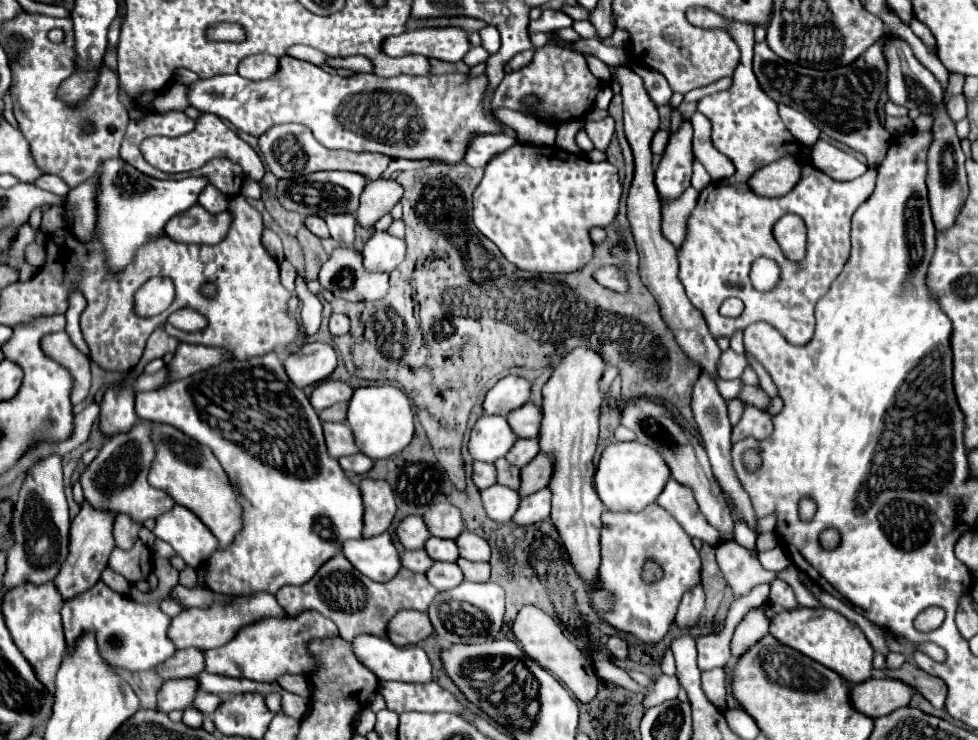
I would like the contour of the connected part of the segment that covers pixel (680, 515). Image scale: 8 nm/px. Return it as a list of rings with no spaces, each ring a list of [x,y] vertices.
[[[668,480],[664,486],[664,492],[656,500],[682,528],[688,536],[696,536],[710,546],[718,546],[722,540],[718,536],[718,530],[714,530],[706,518],[700,514],[690,488],[678,484],[676,480]]]

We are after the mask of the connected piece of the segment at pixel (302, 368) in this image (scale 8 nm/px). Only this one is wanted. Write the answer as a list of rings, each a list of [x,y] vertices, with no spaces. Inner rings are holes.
[[[310,342],[284,358],[284,368],[292,384],[306,388],[324,380],[336,368],[336,350],[330,344]]]

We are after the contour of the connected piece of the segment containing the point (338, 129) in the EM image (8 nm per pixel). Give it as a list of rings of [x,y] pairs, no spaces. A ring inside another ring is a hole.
[[[280,58],[280,72],[268,80],[250,82],[238,74],[212,76],[208,80],[196,80],[188,86],[188,102],[200,112],[212,112],[220,118],[232,122],[238,130],[260,138],[276,124],[304,124],[312,130],[314,138],[332,150],[356,150],[356,152],[382,152],[390,158],[436,158],[448,164],[462,162],[466,152],[466,140],[472,132],[500,132],[498,124],[486,120],[482,110],[482,96],[486,90],[486,74],[468,80],[464,74],[446,76],[394,76],[378,78],[372,74],[354,74],[342,78],[338,74],[328,74],[320,66],[314,66],[296,58]],[[414,120],[418,130],[414,130]]]

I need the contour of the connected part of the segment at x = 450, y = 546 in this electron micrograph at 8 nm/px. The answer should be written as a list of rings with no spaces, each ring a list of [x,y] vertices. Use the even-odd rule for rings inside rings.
[[[430,536],[428,544],[424,544],[424,550],[432,560],[444,560],[444,562],[456,562],[458,560],[458,548],[454,540],[444,540],[444,538],[434,538]]]

